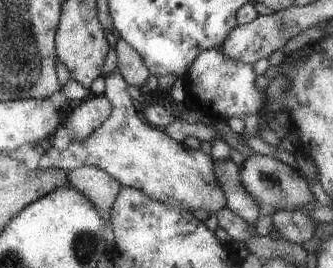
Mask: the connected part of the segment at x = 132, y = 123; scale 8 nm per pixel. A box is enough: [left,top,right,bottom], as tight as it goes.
[38,67,226,214]

